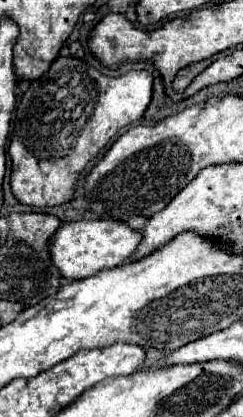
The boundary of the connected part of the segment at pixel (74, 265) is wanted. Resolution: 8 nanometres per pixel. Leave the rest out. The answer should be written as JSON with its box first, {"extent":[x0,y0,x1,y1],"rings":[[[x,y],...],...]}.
{"extent":[49,221,141,281],"rings":[[[75,221],[59,227],[49,241],[49,253],[53,265],[59,269],[63,279],[81,281],[99,273],[101,269],[113,269],[123,265],[141,241],[141,233],[133,231],[119,221]]]}

